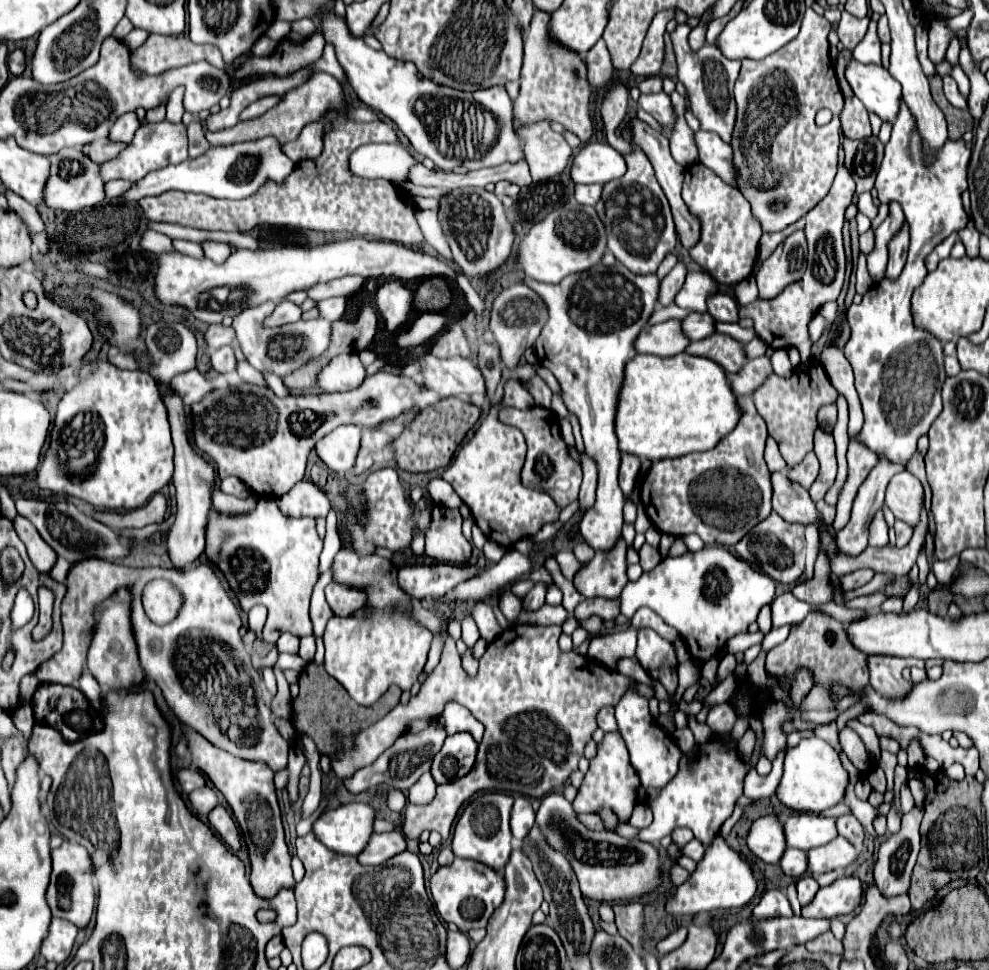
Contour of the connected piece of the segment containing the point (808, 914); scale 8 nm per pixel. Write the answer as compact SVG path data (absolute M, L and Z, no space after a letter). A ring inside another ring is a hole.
M856 876L838 878L830 886L816 892L814 900L802 906L804 918L836 918L840 914L850 914L862 898L862 884Z

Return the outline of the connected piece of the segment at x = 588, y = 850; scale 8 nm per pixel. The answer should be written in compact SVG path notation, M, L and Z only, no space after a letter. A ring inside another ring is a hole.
M558 792L544 796L538 812L536 826L540 828L546 842L562 852L578 882L582 896L598 902L626 902L640 894L648 894L660 884L660 856L652 844L640 840L628 840L614 832L592 832L588 830L572 810L572 804Z

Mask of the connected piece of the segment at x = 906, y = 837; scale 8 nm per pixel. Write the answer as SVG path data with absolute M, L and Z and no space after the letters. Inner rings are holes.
M918 806L912 808L910 812L904 812L902 814L902 828L896 834L890 834L888 840L882 842L878 848L878 860L874 866L874 880L884 896L896 896L896 894L908 892L912 868L916 864L916 856L920 850L920 834L918 834L920 820L922 820L922 808L918 808Z

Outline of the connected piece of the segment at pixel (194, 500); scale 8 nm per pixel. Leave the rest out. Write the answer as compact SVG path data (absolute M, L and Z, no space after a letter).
M168 386L164 392L166 392L164 404L168 408L168 418L170 418L170 426L172 426L172 440L174 440L174 450L176 450L172 482L176 486L176 500L178 500L176 518L174 518L174 524L170 526L168 536L166 536L166 548L168 548L168 556L174 564L174 568L184 570L204 552L204 526L208 520L210 506L212 506L210 494L212 494L212 486L214 486L214 468L200 454L196 454L196 450L188 442L184 404L180 402L180 398L170 394L172 390Z

